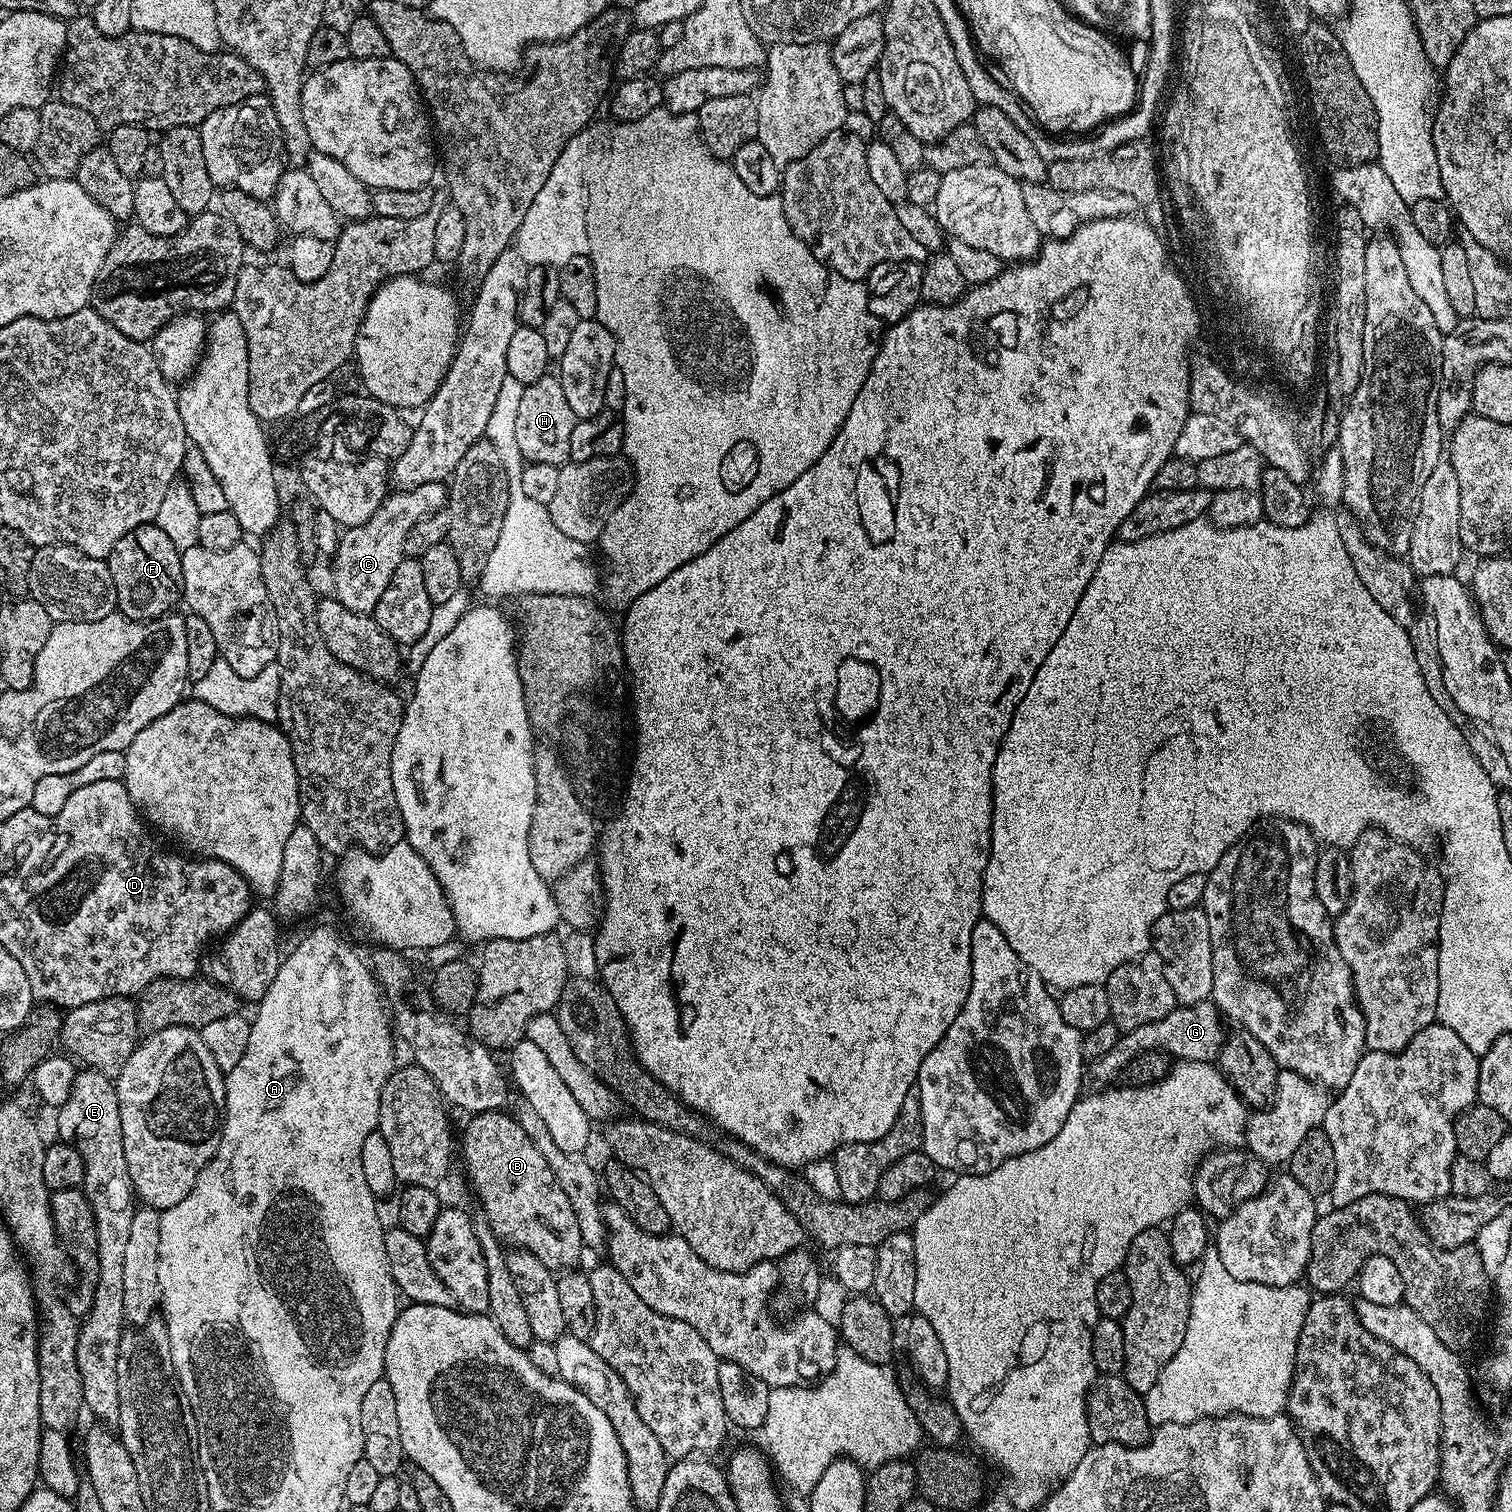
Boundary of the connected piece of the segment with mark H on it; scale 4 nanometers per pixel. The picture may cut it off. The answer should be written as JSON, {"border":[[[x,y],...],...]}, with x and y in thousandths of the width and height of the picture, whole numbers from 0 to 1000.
{"border":[[[360,247],[353,253],[347,255],[345,264],[341,274],[341,289],[343,298],[351,307],[376,306],[377,286],[380,285],[382,277],[380,271],[374,267],[374,261],[372,259],[370,248]]]}

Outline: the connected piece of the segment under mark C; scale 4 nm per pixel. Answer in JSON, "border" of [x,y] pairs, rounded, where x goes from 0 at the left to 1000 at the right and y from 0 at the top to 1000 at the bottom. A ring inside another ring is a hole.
{"border":[[[282,319],[282,321],[274,321],[269,324],[262,324],[255,330],[254,334],[233,349],[228,349],[222,365],[218,368],[220,373],[220,389],[221,396],[229,401],[229,403],[248,405],[250,396],[253,396],[261,377],[269,370],[269,356],[276,345],[276,343],[292,338],[296,334],[296,324],[292,319]]]}

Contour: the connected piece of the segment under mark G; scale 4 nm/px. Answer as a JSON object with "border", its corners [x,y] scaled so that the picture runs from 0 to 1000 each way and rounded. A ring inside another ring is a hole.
{"border":[[[797,663],[790,665],[779,665],[771,673],[766,673],[763,676],[758,676],[758,679],[753,679],[744,683],[739,687],[737,694],[729,697],[729,700],[722,702],[717,710],[717,717],[720,723],[727,722],[741,714],[744,705],[753,697],[756,696],[771,696],[773,699],[780,701],[804,702],[807,698],[811,685],[810,675],[804,663]]]}

